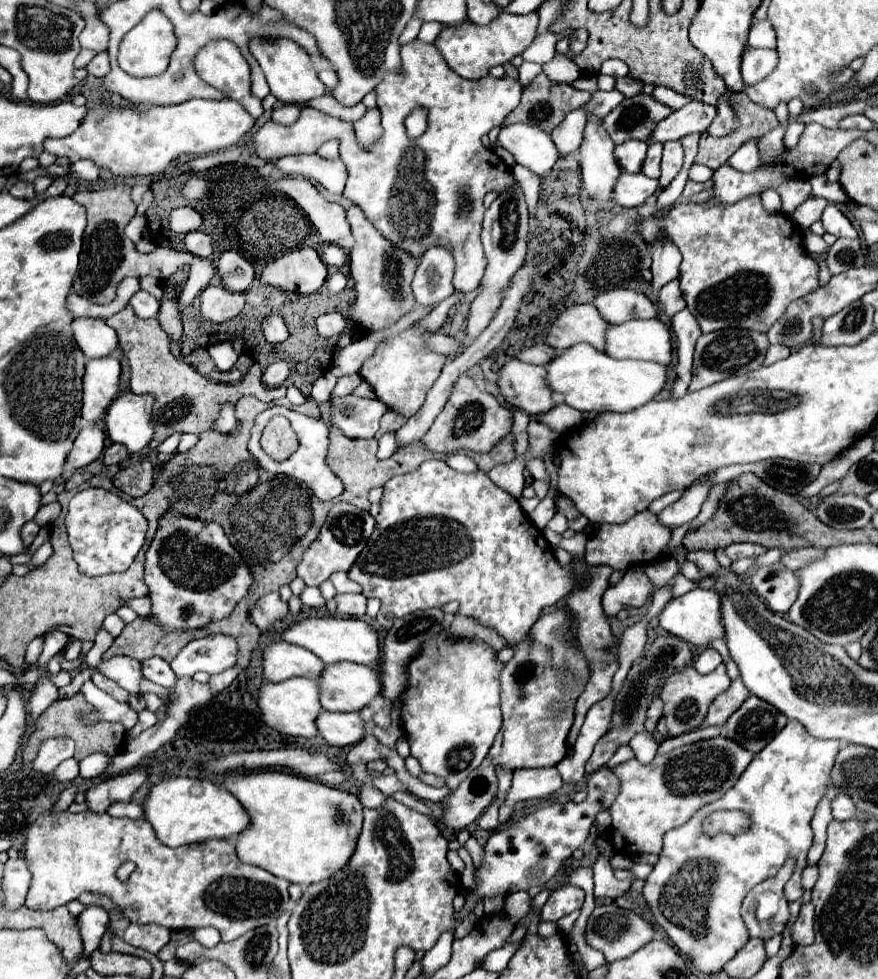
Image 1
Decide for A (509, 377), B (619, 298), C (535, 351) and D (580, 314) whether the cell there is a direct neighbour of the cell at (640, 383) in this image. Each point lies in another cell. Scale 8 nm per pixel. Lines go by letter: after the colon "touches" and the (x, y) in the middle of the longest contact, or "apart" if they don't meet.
A: touches (546, 379)
B: apart
C: touches (553, 359)
D: touches (581, 343)

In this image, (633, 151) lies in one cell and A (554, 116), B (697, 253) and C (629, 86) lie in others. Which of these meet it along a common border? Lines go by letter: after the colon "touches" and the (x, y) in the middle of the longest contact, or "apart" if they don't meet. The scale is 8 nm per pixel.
A: apart
B: apart
C: apart

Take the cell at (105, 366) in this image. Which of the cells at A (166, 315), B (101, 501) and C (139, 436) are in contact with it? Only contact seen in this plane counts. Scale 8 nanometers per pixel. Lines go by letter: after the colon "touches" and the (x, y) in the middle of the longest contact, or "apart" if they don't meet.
A: apart
B: apart
C: touches (110, 404)

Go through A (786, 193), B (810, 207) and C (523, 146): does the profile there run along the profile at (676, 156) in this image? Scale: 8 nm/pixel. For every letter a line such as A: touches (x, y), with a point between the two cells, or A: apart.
A: apart
B: apart
C: apart

